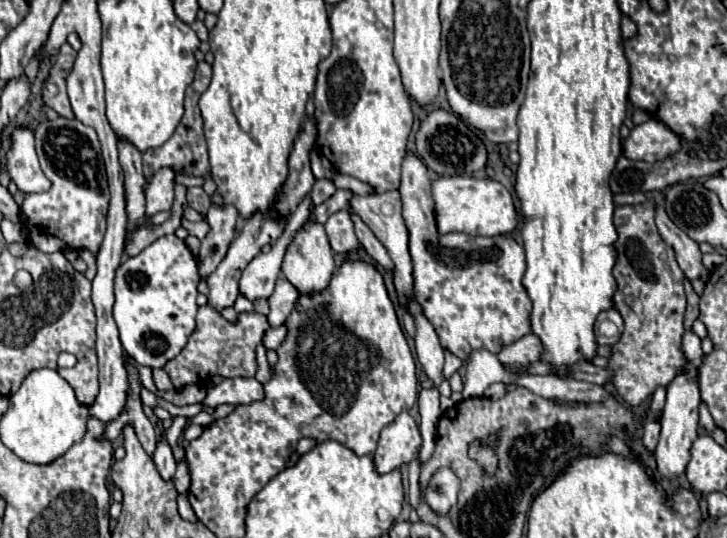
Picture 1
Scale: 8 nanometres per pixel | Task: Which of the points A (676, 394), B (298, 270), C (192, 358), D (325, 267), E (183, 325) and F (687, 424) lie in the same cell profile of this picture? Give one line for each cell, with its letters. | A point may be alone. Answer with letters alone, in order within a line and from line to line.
A F
B D
C
E

